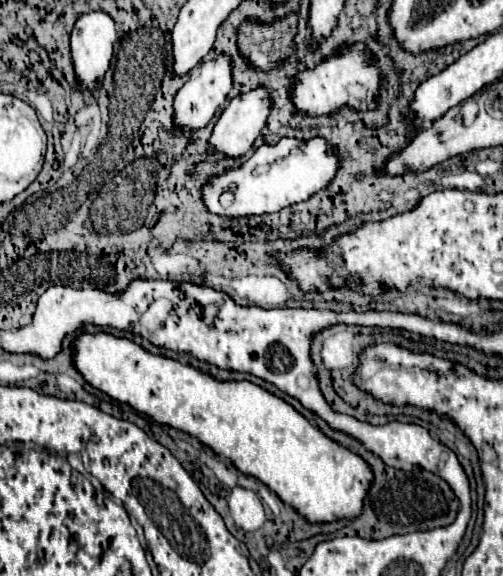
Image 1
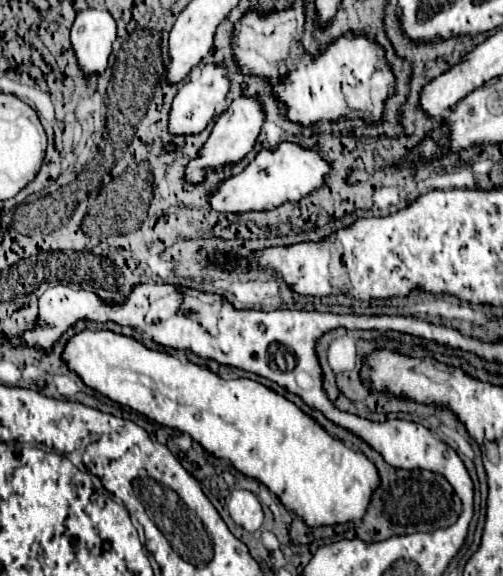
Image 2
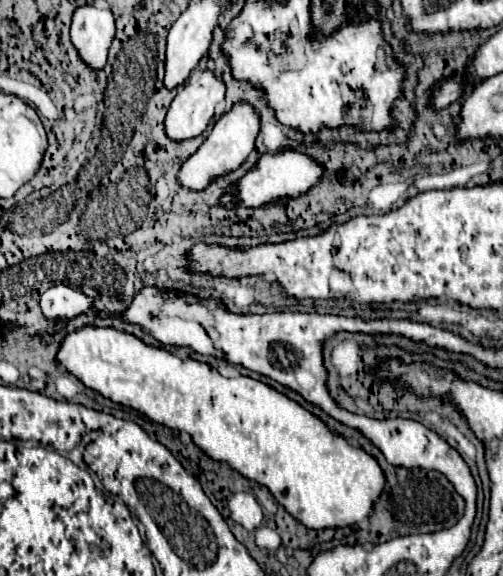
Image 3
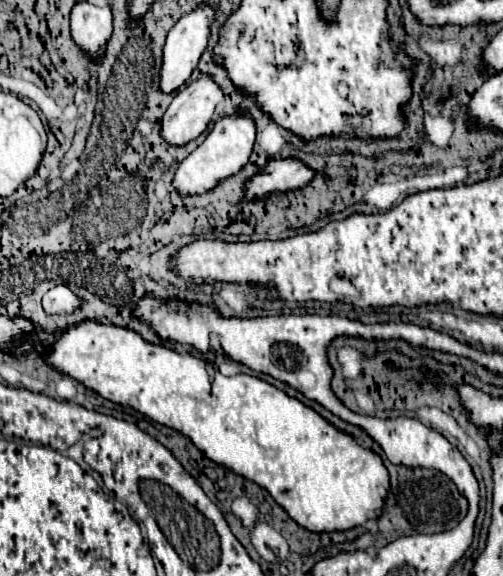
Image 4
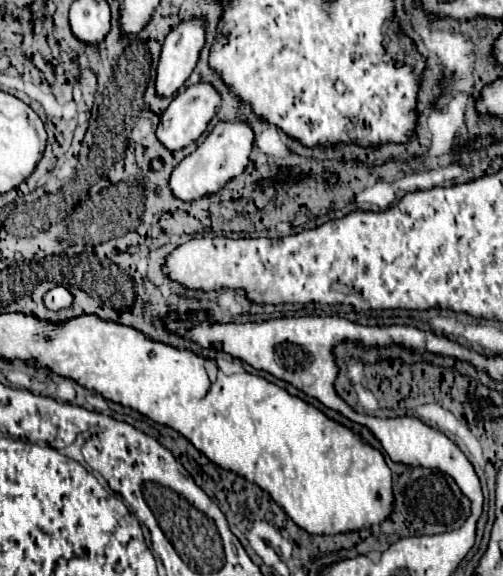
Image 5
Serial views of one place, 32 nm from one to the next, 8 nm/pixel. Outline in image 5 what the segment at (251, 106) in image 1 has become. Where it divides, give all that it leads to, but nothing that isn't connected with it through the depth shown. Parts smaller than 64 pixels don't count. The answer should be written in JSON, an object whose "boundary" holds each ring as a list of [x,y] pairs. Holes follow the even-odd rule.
{"boundary":[[[220,122],[216,128],[206,136],[206,140],[190,154],[186,156],[170,174],[168,186],[174,194],[174,198],[182,202],[190,202],[196,198],[212,196],[220,192],[226,182],[240,176],[248,164],[248,156],[254,144],[254,132],[244,122]]]}

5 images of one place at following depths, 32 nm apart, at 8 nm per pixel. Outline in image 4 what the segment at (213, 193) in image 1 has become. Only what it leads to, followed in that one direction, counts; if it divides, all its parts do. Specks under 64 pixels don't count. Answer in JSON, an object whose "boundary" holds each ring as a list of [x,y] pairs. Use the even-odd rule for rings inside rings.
{"boundary":[[[268,160],[264,170],[246,184],[246,198],[264,198],[270,192],[298,190],[314,178],[314,170],[300,160]]]}

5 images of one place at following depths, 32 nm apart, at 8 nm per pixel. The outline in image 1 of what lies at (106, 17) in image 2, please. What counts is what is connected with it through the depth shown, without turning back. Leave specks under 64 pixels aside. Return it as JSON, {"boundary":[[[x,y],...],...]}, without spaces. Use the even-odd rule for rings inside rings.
{"boundary":[[[102,10],[86,12],[86,14],[82,14],[76,20],[74,30],[70,34],[70,46],[72,46],[76,78],[78,78],[78,84],[80,84],[82,90],[90,90],[92,92],[92,90],[98,88],[98,80],[110,68],[110,58],[112,58],[114,42],[116,42],[116,24],[114,24],[114,20],[106,12],[102,12]]]}

